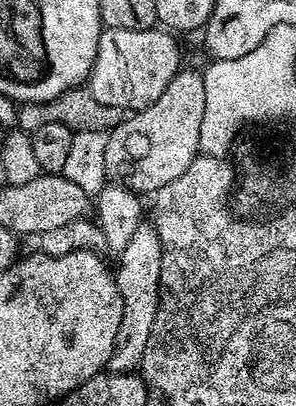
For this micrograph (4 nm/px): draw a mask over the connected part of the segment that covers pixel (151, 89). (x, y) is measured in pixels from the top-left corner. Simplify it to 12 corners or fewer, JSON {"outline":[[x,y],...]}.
{"outline":[[103,28],[88,90],[156,103],[183,64],[175,34]]}

